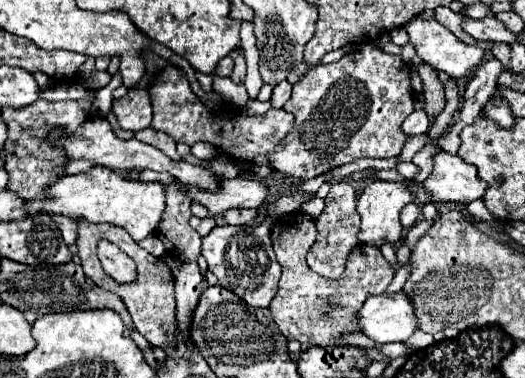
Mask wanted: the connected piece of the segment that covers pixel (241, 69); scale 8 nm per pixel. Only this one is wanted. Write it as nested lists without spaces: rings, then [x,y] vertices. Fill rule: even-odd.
[[[237,47],[237,55],[235,55],[235,69],[231,73],[231,81],[233,83],[243,83],[245,81],[245,57],[243,57],[243,49]]]

